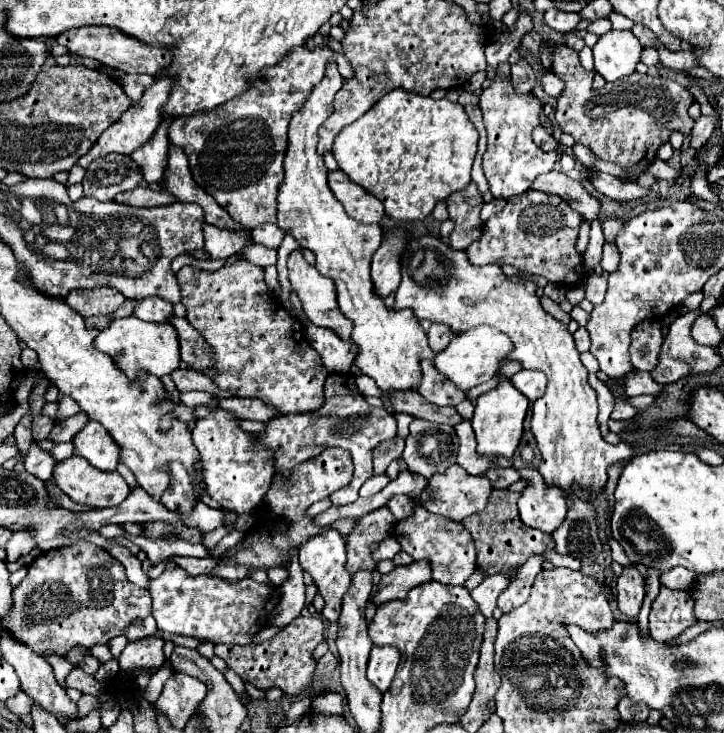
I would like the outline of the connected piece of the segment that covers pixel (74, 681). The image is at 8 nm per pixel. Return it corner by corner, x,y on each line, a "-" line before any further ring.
72,668
70,670
70,674
66,676
66,686
76,688
82,694
94,694
96,696
100,692
100,682
94,676
86,674
82,668

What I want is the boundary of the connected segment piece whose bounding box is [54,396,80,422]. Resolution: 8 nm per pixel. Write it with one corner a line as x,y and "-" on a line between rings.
60,396
58,404
60,404
60,410
58,410
58,416
54,418
54,422
62,422
64,418
80,412
80,406
72,398
68,398
68,396

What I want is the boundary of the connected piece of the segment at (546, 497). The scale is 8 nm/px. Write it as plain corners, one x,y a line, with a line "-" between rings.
523,467
518,471
523,477
530,478
528,488
522,492
518,500
520,520
526,526
538,528
546,534
554,532
566,518
566,496
556,488
548,488
540,474
532,467

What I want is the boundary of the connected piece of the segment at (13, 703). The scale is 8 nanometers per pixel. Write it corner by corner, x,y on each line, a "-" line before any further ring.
20,690
16,696
8,698
6,700
6,706
10,708
10,712
14,712
16,716
24,716
24,714
30,714
30,708
32,708
32,700

